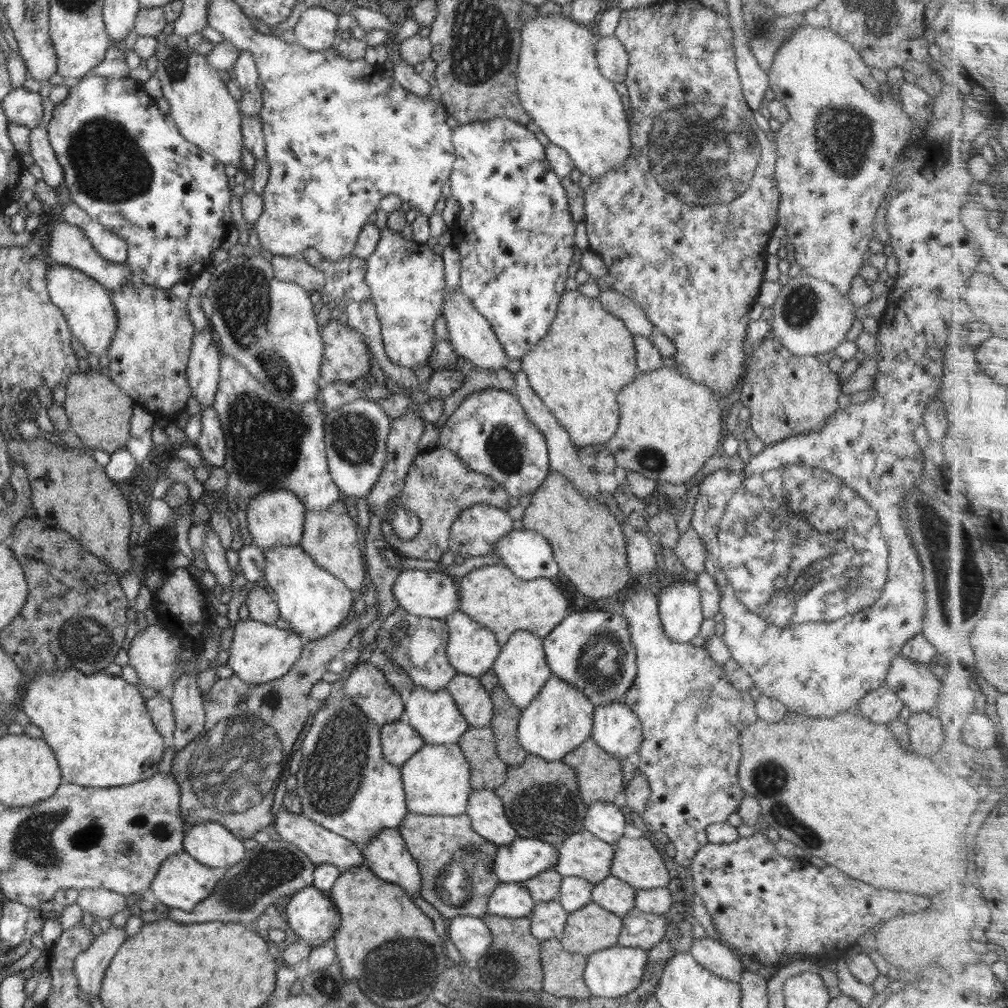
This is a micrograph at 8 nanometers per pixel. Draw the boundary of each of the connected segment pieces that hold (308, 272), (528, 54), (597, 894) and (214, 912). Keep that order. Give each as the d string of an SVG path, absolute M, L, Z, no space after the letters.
M276 254L270 262L276 278L286 282L293 282L309 293L315 290L320 292L325 285L323 272L303 259L294 260L294 258Z
M538 13L522 25L521 47L515 72L520 102L532 122L540 128L551 144L563 149L570 156L576 169L591 179L622 168L632 150L629 113L624 111L614 83L599 71L596 58L599 37L598 34L592 33L591 27L578 24L565 14Z
M608 875L595 883L591 892L591 902L623 917L635 907L636 893L636 887L630 886L620 878Z
M270 839L266 844L258 845L252 850L246 851L246 856L241 862L238 862L235 866L225 870L225 876L221 878L219 884L214 887L212 894L208 898L204 899L204 902L200 902L198 906L195 906L190 912L186 912L180 909L170 909L168 916L164 918L172 918L180 924L192 924L192 922L214 922L214 920L220 920L220 922L240 922L244 926L248 926L250 930L254 930L250 924L264 912L270 904L275 904L277 901L288 898L295 892L298 892L301 888L313 884L313 872L315 866L308 860L308 857L297 846L290 844L283 839L274 840Z

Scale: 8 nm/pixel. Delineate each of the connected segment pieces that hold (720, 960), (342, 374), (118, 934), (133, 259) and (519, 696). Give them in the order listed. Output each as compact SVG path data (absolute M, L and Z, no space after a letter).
M708 936L694 938L689 953L710 972L735 983L739 982L745 971L738 955Z
M334 320L328 321L320 326L320 334L323 342L323 359L321 362L320 372L325 384L334 382L354 383L358 378L371 376L370 355L367 349L369 347L364 342L363 336L355 329L350 328Z
M111 926L102 931L93 943L75 958L75 975L79 990L99 998L106 969L120 945L127 939L124 928Z
M90 73L86 74L76 86L68 88L68 96L61 104L55 106L52 120L50 120L46 130L54 155L62 166L62 191L72 203L77 204L84 212L87 212L90 219L100 222L102 226L105 226L126 242L128 256L124 265L132 274L140 277L146 284L161 289L170 289L179 280L184 280L189 276L195 279L208 268L212 251L221 248L230 230L235 227L230 212L230 186L225 166L208 152L184 139L174 120L160 112L156 100L148 96L142 84L134 81L130 76L108 78L90 75Z
M515 630L511 634L507 644L502 646L500 655L491 667L498 676L499 686L506 691L513 704L522 710L536 698L536 694L552 676L552 671L546 663L543 639L527 630Z

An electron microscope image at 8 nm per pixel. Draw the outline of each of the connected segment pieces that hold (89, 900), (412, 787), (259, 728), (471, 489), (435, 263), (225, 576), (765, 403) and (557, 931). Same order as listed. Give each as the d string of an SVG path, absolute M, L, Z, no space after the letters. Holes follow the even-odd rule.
M82 889L79 890L77 902L84 914L98 918L109 919L113 914L118 914L127 908L127 897L106 889Z
M424 743L400 767L400 774L409 812L436 816L458 816L466 812L469 794L474 788L470 784L470 765L458 743Z
M375 602L374 605L366 608L364 614L352 616L341 628L337 628L328 636L306 642L293 669L276 681L253 685L245 683L233 674L229 678L218 678L209 689L202 692L205 708L204 730L174 755L172 770L169 772L179 784L181 800L179 815L188 826L214 821L225 826L236 838L244 840L254 838L258 831L264 830L272 822L270 810L274 802L276 786L286 774L292 756L292 746L298 740L300 732L306 725L306 719L310 716L308 699L311 698L312 686L328 671L328 663L350 647L352 637L358 631L364 632L378 616L380 616L380 606Z
M444 446L420 452L408 471L402 490L389 504L387 514L382 516L381 523L385 542L403 553L405 558L439 561L445 551L449 550L449 534L453 522L459 517L460 512L469 506L487 504L505 511L510 507L508 503L510 496L500 483L472 470L459 456ZM398 507L412 511L420 519L420 532L412 540L398 538L389 522L389 516Z
M387 226L380 229L380 239L367 261L366 284L371 290L371 300L377 310L381 324L383 347L388 358L400 366L410 367L428 365L428 358L434 349L434 322L442 316L443 296L446 292L443 258L433 252L433 248L424 242L415 242L413 238L402 238L401 233Z
M211 529L207 532L201 548L208 570L217 578L217 584L224 588L224 592L232 593L232 582L236 571L228 566L227 550L222 547L218 535Z
M768 336L745 361L740 401L750 409L751 417L748 423L754 430L754 434L758 440L763 442L764 446L767 446L790 438L795 434L808 434L813 430L820 430L839 409L838 396L841 393L841 386L842 383L839 382L836 373L830 371L828 363L820 361L817 355L799 357L782 346L779 340Z
M557 901L535 903L530 916L531 933L540 942L543 940L559 938L563 933L569 913Z

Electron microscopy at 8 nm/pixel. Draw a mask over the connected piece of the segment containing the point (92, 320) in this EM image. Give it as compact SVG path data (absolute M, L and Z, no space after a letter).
M54 263L48 269L47 291L51 301L66 318L74 340L78 339L88 353L98 357L107 352L117 327L116 309L112 304L110 291L77 268L58 263Z

